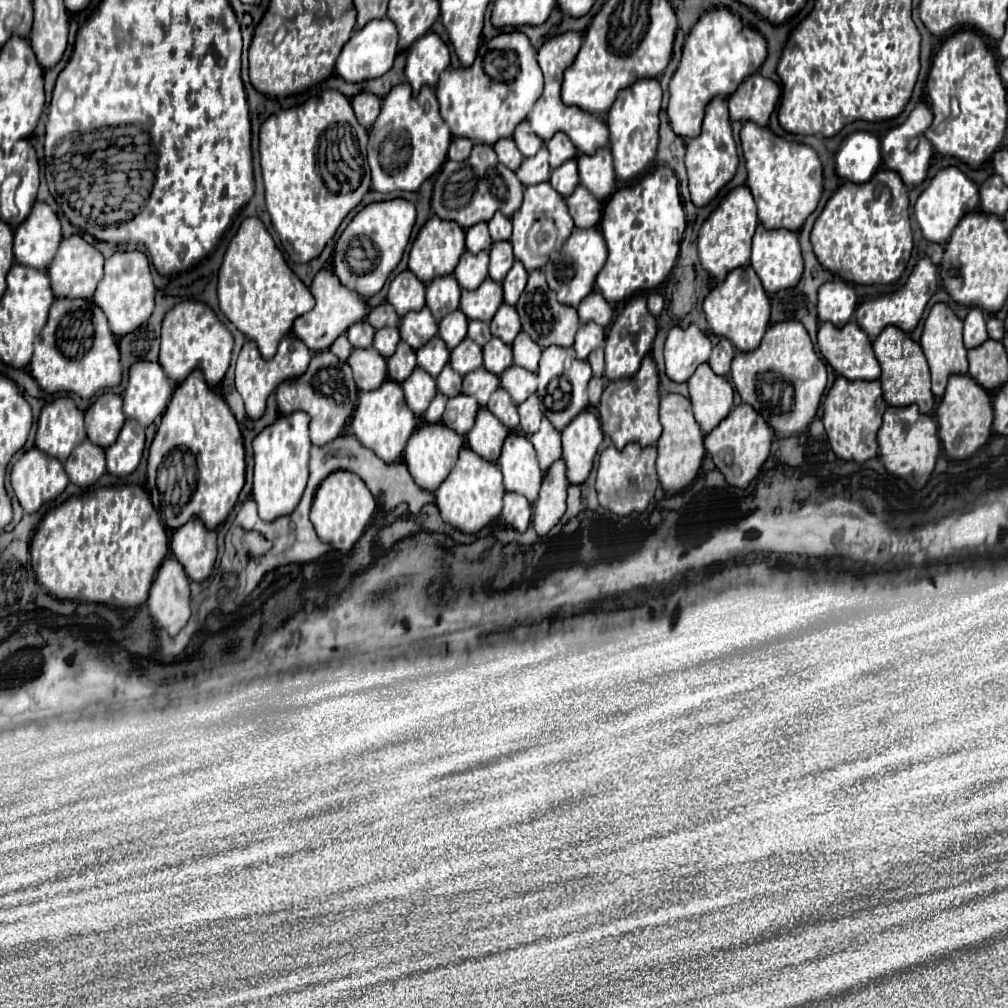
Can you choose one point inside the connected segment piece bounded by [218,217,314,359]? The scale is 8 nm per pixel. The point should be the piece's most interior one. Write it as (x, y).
(258, 292)

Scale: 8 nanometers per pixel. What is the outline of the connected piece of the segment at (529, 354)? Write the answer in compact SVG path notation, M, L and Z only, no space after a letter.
M524 331L518 333L518 337L512 343L514 349L514 363L528 369L528 371L536 371L538 369L538 361L540 361L540 353L542 349L532 341L532 337Z

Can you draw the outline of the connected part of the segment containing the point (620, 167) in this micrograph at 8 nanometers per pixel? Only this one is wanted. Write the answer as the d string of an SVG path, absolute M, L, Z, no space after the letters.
M638 79L636 83L622 89L606 115L606 125L610 129L610 149L616 163L616 177L628 181L644 173L646 165L654 159L658 147L658 113L662 103L662 89L658 79Z

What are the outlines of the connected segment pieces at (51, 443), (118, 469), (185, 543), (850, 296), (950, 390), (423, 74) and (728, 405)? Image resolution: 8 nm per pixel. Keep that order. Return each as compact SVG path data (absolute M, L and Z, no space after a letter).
M58 397L42 407L36 447L64 463L72 449L86 439L84 413L70 397Z
M126 421L118 433L116 443L112 443L106 449L108 473L116 477L130 475L138 467L142 451L144 451L144 429L136 421Z
M192 517L173 532L170 549L192 581L204 581L217 558L217 532L206 529L198 517Z
M834 279L818 289L818 315L820 321L830 321L844 327L854 315L858 297L854 287L844 279Z
M950 375L944 397L936 409L938 435L944 451L954 459L964 459L976 453L990 437L992 429L992 401L986 389L982 389L970 375Z
M426 33L414 41L406 57L406 79L412 87L412 93L420 91L422 85L434 87L438 83L440 71L450 65L448 45L436 33Z
M702 363L688 379L694 419L704 433L712 431L734 405L734 389L726 377L716 375L708 363Z

